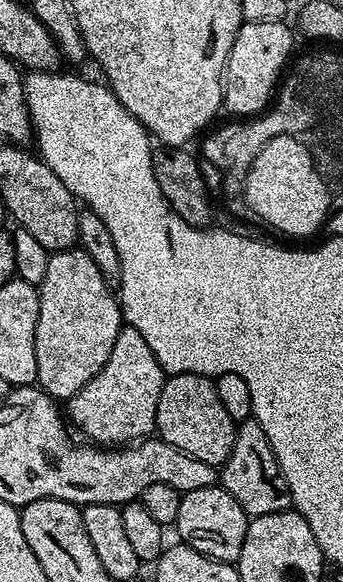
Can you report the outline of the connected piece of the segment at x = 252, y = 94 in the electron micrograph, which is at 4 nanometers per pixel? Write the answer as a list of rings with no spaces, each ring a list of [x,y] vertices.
[[[244,21],[243,26],[237,31],[237,39],[233,39],[227,66],[223,69],[223,104],[226,112],[235,113],[231,115],[238,115],[244,119],[262,114],[268,108],[280,84],[281,74],[292,60],[291,33],[293,34],[292,26],[283,21]]]

